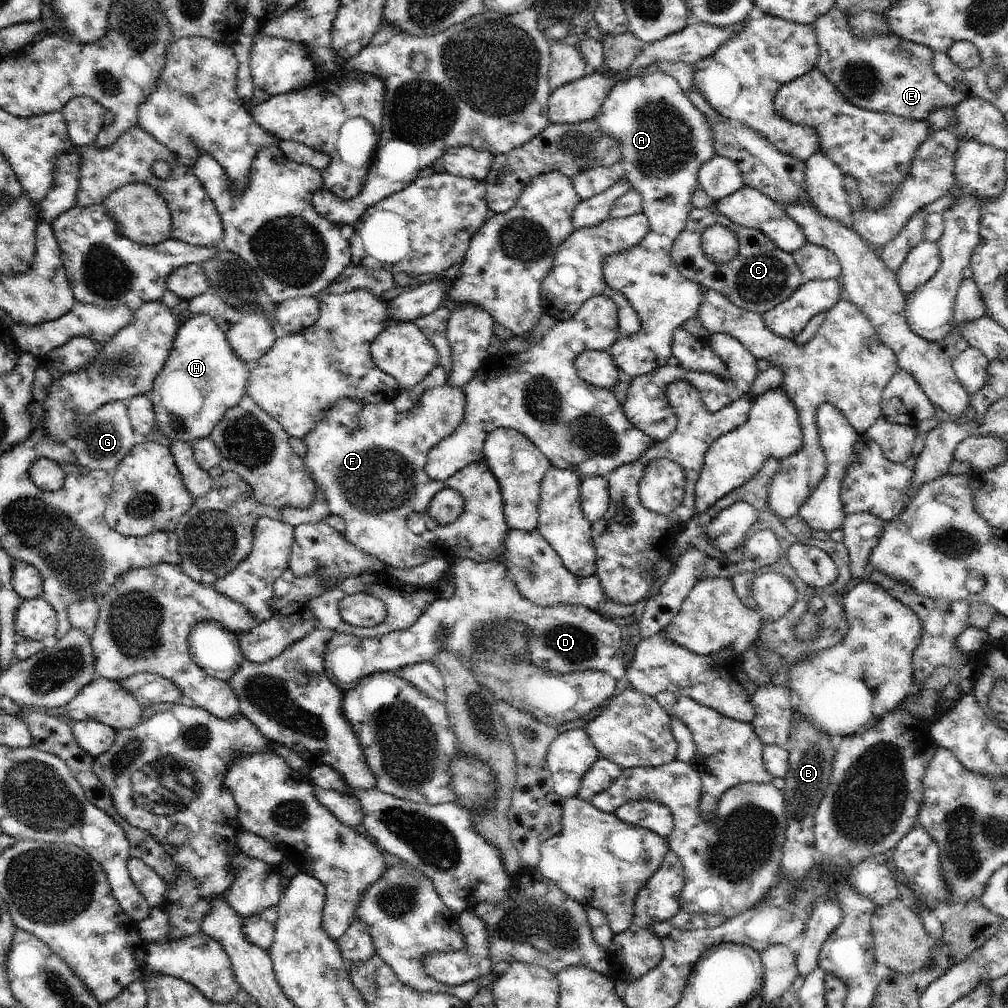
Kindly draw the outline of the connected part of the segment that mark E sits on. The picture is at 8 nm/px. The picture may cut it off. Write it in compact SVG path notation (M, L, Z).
M834 5L811 26L814 26L820 52L817 69L825 78L828 78L828 82L836 86L836 90L845 96L846 100L852 101L852 105L878 113L924 121L933 111L938 111L943 107L954 108L964 100L965 95L960 90L944 84L936 76L932 67L934 54L928 46L906 41L890 32L888 34L866 34L864 38L856 38L856 34L851 34L848 17Z

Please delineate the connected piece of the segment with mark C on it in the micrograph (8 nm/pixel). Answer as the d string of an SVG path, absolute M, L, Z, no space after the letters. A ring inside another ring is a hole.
M716 202L710 208L702 210L693 208L686 228L674 242L671 256L680 274L691 282L720 292L738 308L760 315L785 302L803 284L802 272L796 265L792 254L778 248L772 240L758 230L744 228L744 226L731 222L724 214L717 211ZM715 223L725 225L738 238L738 246L740 246L738 254L734 260L726 264L710 262L702 250L702 234L706 228L714 226Z

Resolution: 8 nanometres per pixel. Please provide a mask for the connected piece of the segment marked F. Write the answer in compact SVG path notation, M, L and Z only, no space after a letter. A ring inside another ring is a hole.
M447 385L424 392L420 401L405 413L398 412L392 403L366 406L362 402L344 398L328 408L324 418L316 422L316 426L301 438L308 449L303 458L305 468L308 468L314 483L320 484L329 513L344 520L344 536L350 544L383 561L387 566L403 570L420 566L428 562L429 558L439 556L450 563L458 558L484 563L498 561L504 554L504 538L511 529L504 522L500 484L485 462L472 462L440 484L432 482L424 470L428 452L458 428L464 410L462 388ZM440 487L456 490L464 500L464 512L450 524L439 524L429 514L431 498Z

